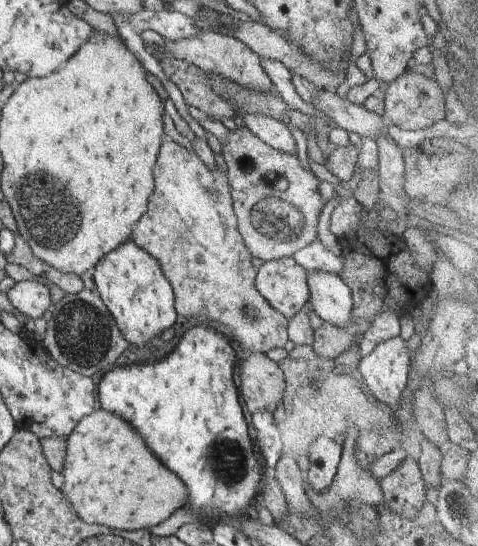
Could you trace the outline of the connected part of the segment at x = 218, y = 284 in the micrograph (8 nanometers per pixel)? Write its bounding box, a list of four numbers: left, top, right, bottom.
[132,140,290,354]

